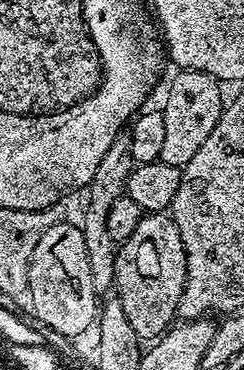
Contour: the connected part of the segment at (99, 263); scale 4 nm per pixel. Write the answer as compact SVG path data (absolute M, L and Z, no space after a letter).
M126 135L115 138L105 155L98 164L91 184L86 186L87 210L83 213L81 228L85 239L85 259L89 259L89 275L91 276L91 289L96 295L103 295L106 289L110 290L115 284L115 255L116 246L113 244L107 230L107 216L109 207L117 203L117 199L124 196L127 180L131 174L133 162L129 155L129 139Z

